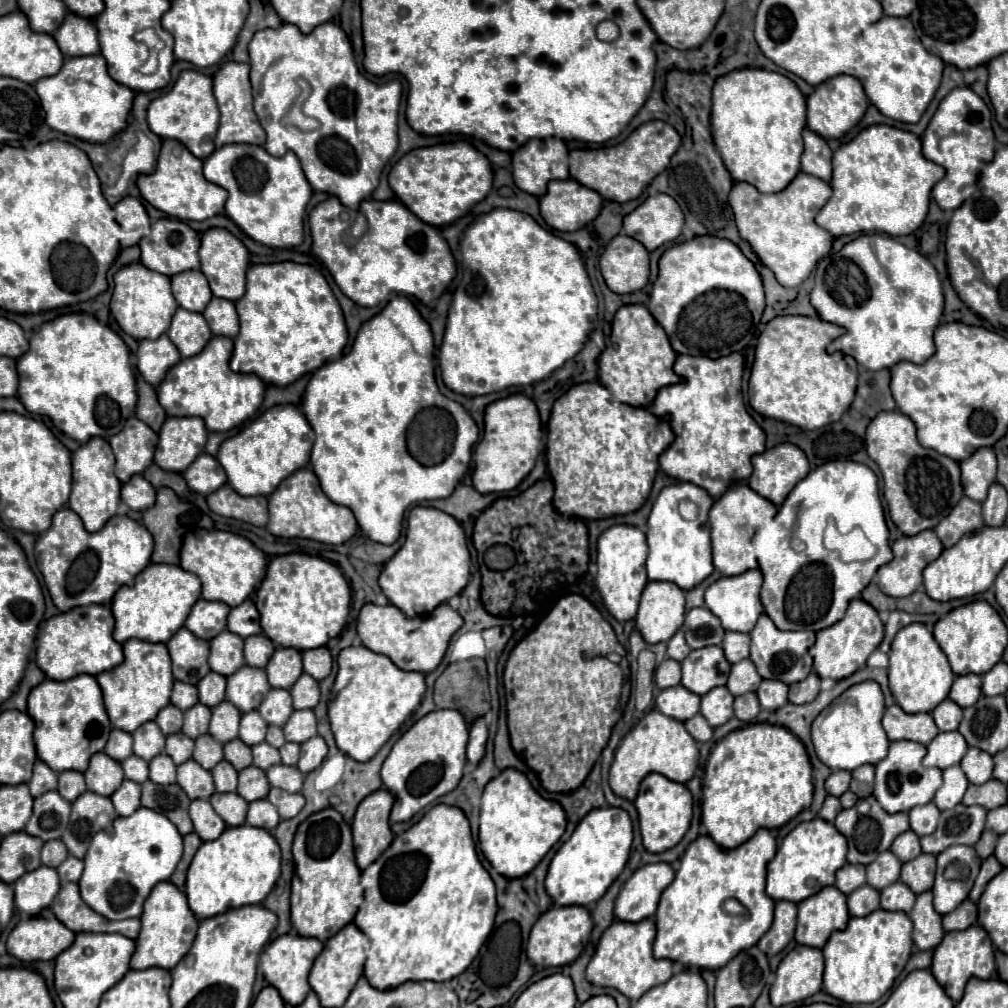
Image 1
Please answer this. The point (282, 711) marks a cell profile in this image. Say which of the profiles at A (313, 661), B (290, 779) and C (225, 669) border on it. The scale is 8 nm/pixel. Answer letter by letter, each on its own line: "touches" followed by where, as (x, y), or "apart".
A: apart
B: apart
C: apart

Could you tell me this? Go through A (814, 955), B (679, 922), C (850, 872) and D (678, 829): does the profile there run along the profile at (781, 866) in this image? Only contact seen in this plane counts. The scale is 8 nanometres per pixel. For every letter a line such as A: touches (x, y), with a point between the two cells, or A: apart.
A: apart
B: touches (766, 875)
C: touches (836, 872)
D: apart

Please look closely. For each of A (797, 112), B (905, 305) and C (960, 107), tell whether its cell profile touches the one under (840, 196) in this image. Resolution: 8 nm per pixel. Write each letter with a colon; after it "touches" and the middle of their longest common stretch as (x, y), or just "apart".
A: apart
B: touches (882, 233)
C: touches (933, 162)

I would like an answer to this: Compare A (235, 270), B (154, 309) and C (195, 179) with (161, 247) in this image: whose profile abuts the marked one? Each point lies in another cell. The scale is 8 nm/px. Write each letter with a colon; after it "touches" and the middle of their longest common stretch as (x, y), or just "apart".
A: touches (198, 252)
B: touches (154, 270)
C: touches (177, 218)

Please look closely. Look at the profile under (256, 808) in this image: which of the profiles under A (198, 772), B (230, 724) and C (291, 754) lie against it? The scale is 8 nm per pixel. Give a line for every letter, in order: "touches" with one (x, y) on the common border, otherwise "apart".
A: apart
B: apart
C: apart

